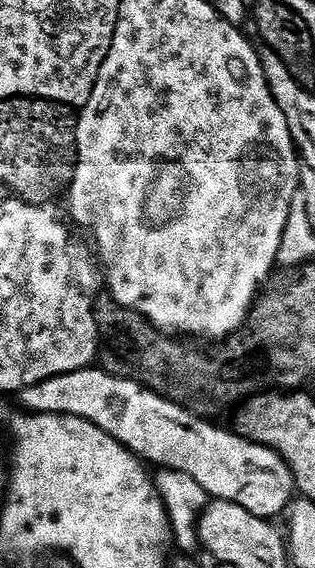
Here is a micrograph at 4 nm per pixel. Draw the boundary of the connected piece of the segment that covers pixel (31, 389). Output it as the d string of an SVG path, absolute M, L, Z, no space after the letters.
M98 368L79 369L29 386L18 393L17 400L30 413L75 415L95 423L142 461L189 474L216 501L239 504L266 520L290 507L297 490L293 470L275 451L213 426L212 421L159 396L132 377L119 378Z

